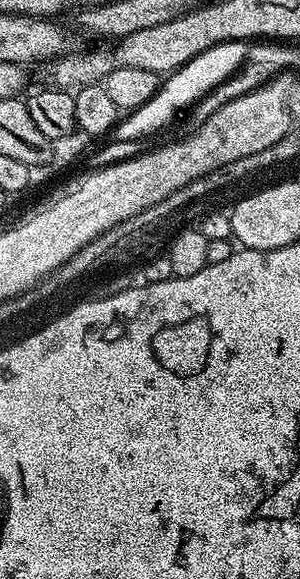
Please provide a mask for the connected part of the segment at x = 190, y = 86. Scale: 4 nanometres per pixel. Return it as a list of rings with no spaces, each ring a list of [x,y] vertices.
[[[230,40],[203,51],[189,63],[183,64],[177,71],[170,73],[160,83],[157,94],[149,102],[120,119],[113,130],[114,137],[119,141],[151,138],[151,135],[163,129],[181,110],[190,109],[215,87],[234,76],[242,67],[249,50],[250,45],[246,41]]]

